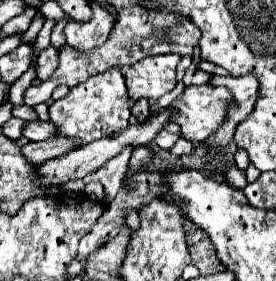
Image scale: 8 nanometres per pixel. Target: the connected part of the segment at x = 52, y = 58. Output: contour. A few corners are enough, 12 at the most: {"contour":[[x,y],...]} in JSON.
{"contour":[[48,46],[38,56],[36,72],[48,80],[58,66],[58,50]]}

